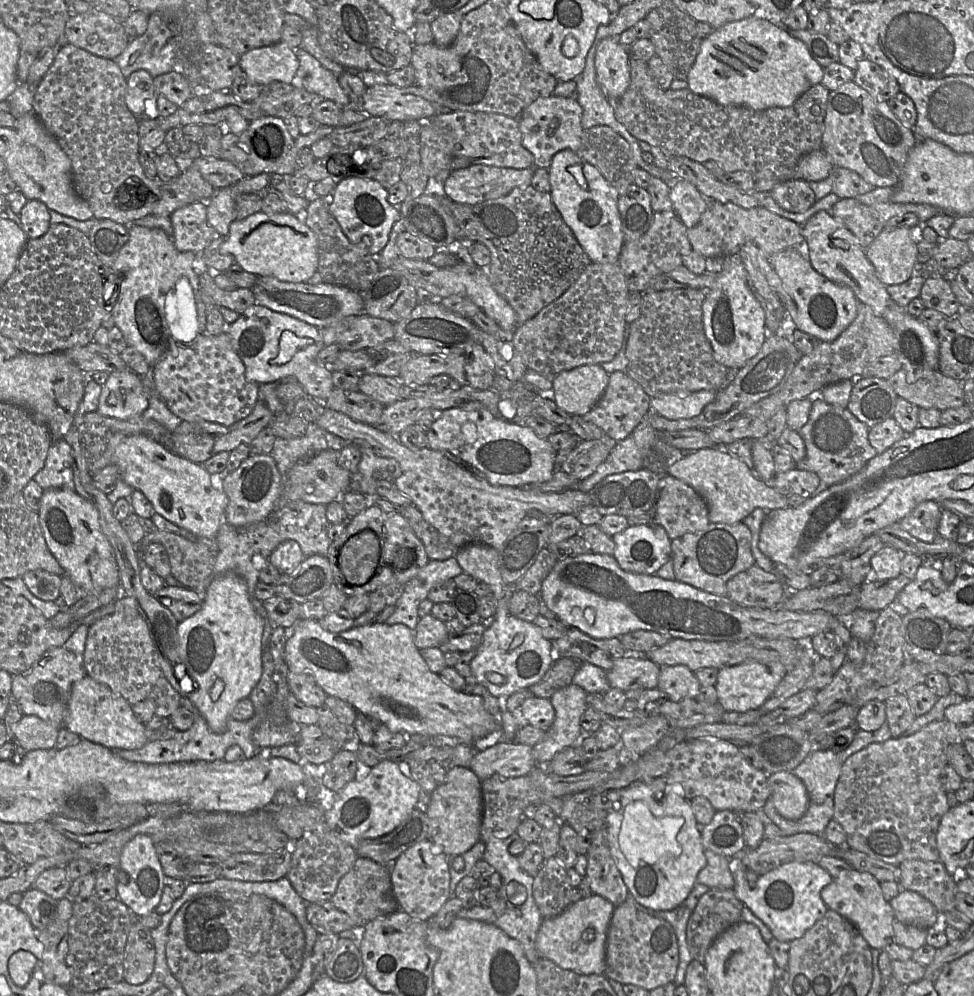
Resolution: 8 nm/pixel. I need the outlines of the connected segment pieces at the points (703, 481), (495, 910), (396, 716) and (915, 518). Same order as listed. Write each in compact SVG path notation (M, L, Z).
M715 448L697 450L677 460L668 467L667 474L685 482L704 499L710 523L734 524L756 508L771 511L790 507L786 496L759 479L743 461Z
M493 839L486 843L482 860L494 867L502 877L502 885L498 889L497 897L493 905L489 907L475 906L470 909L462 909L458 912L458 917L477 920L495 925L507 936L517 940L523 949L527 960L534 964L540 959L536 950L536 938L540 926L544 920L533 897L534 877L528 874L520 865L518 857L509 852L509 847L513 839Z
M299 619L290 629L287 630L287 638L284 649L284 659L290 672L310 675L315 682L325 691L328 696L337 697L355 707L359 712L368 717L373 717L386 725L391 731L402 732L405 735L446 735L458 738L462 743L474 744L475 741L485 737L500 727L500 714L492 716L484 707L483 699L480 696L455 690L445 683L439 676L432 672L423 657L420 649L415 644L414 631L403 624L387 625L385 623L372 623L365 626L354 626L342 632L329 632L322 628L320 623L312 619Z
M924 501L904 516L898 523L912 536L924 541L935 542L940 536L938 525L941 518L941 507L936 501Z

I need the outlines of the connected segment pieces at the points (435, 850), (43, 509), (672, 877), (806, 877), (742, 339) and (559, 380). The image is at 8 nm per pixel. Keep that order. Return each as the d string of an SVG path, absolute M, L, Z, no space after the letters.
M431 840L421 841L408 848L387 867L398 908L413 918L428 922L450 898L449 857Z
M46 489L37 513L48 549L80 593L98 594L120 584L113 551L101 531L98 512L90 502L75 490Z
M680 783L666 786L662 799L657 799L648 785L632 787L623 793L620 803L620 810L608 812L606 827L611 854L630 894L638 903L653 910L677 908L688 897L699 872L707 864L698 822L683 787Z
M738 856L730 858L729 867L735 880L733 890L736 897L767 925L774 938L779 941L790 943L801 938L828 911L828 907L821 898L821 890L829 885L833 878L826 870L814 862L790 862L783 864L759 876L754 888L750 888L745 875L748 868Z
M737 256L725 257L724 269L705 292L703 325L715 359L728 369L743 368L760 351L766 336L765 313L754 295L745 267Z
M582 365L552 379L552 400L569 415L583 416L603 395L609 374L600 366Z

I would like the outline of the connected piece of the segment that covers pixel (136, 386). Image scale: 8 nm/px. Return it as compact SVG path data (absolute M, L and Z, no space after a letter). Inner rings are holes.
M133 370L109 373L98 400L97 413L119 419L142 416L149 396Z

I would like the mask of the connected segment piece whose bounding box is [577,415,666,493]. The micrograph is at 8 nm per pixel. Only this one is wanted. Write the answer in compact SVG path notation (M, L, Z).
M649 415L624 440L616 442L607 458L597 467L595 472L580 481L578 490L588 493L605 477L625 471L637 471L641 468L658 474L665 474L663 459L652 452L656 441L656 430L649 422Z

